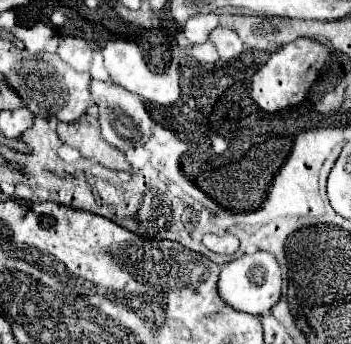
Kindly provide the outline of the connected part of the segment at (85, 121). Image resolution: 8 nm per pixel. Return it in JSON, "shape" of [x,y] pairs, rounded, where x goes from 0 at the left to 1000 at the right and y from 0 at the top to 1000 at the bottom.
{"shape":[[[242,328],[231,334],[231,346],[208,358],[174,352],[162,363],[162,387],[179,416],[225,433],[231,451],[248,462],[276,462],[293,485],[350,491],[350,497],[373,491],[356,445],[293,410],[288,381],[282,381],[282,352],[271,334]]]}

